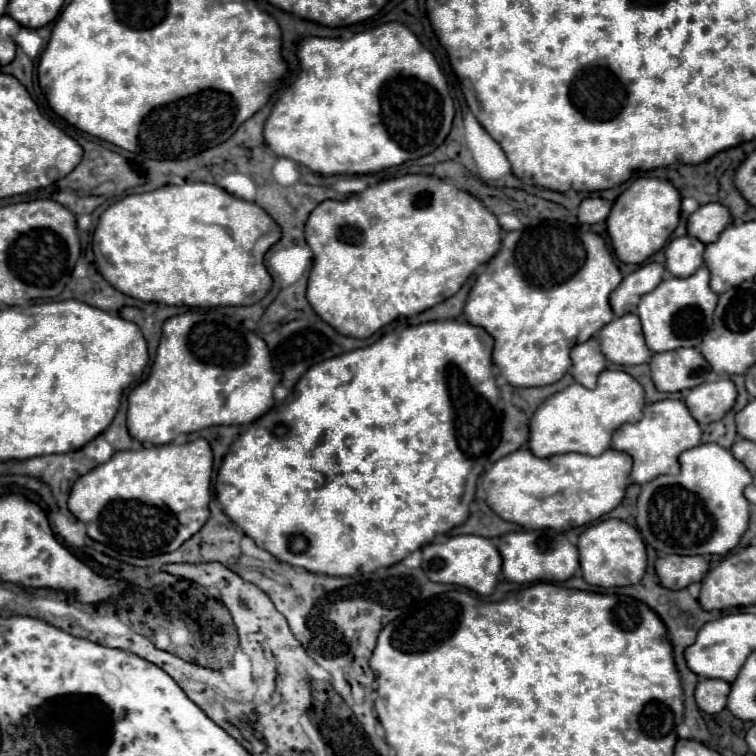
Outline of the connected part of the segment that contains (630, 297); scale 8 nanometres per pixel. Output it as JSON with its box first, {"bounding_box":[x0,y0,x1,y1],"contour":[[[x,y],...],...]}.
{"bounding_box":[610,262,666,316],"contour":[[[658,262],[644,264],[632,274],[628,274],[628,278],[624,278],[620,286],[610,294],[610,306],[614,314],[622,316],[626,314],[626,310],[634,312],[640,298],[650,290],[654,290],[654,286],[658,286],[658,282],[662,282],[664,276],[666,276],[666,270]]]}

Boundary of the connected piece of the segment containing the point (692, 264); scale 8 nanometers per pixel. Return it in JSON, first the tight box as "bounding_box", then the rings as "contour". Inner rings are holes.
{"bounding_box":[666,236,704,278],"contour":[[[682,236],[674,238],[666,246],[666,270],[676,276],[676,278],[688,278],[702,266],[702,254],[704,254],[704,244],[698,242],[698,238]]]}

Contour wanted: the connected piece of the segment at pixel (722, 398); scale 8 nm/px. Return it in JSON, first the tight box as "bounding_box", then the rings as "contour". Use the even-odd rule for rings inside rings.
{"bounding_box":[684,380,736,424],"contour":[[[716,380],[694,386],[688,390],[684,404],[688,406],[692,418],[698,424],[710,424],[720,418],[734,406],[736,386],[732,380]]]}

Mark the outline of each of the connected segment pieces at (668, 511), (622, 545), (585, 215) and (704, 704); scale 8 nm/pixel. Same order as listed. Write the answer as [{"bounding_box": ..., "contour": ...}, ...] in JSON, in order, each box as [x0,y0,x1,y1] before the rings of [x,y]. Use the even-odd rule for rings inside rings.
[{"bounding_box":[636,444,752,554],"contour":[[[700,444],[682,452],[680,468],[678,476],[658,476],[642,486],[636,524],[644,542],[658,554],[728,554],[748,528],[744,488],[752,482],[752,474],[718,444]]]},{"bounding_box":[578,518,646,586],"contour":[[[608,518],[588,526],[578,538],[580,550],[580,568],[582,578],[592,586],[630,586],[638,584],[646,570],[646,548],[636,528],[626,524],[624,520]]]},{"bounding_box":[578,198,612,224],"contour":[[[584,198],[578,208],[578,222],[580,224],[596,224],[604,222],[610,214],[612,204],[604,198]]]},{"bounding_box":[694,680,730,714],"contour":[[[700,680],[694,698],[702,712],[718,714],[726,706],[726,694],[730,692],[730,684],[722,680]]]}]

